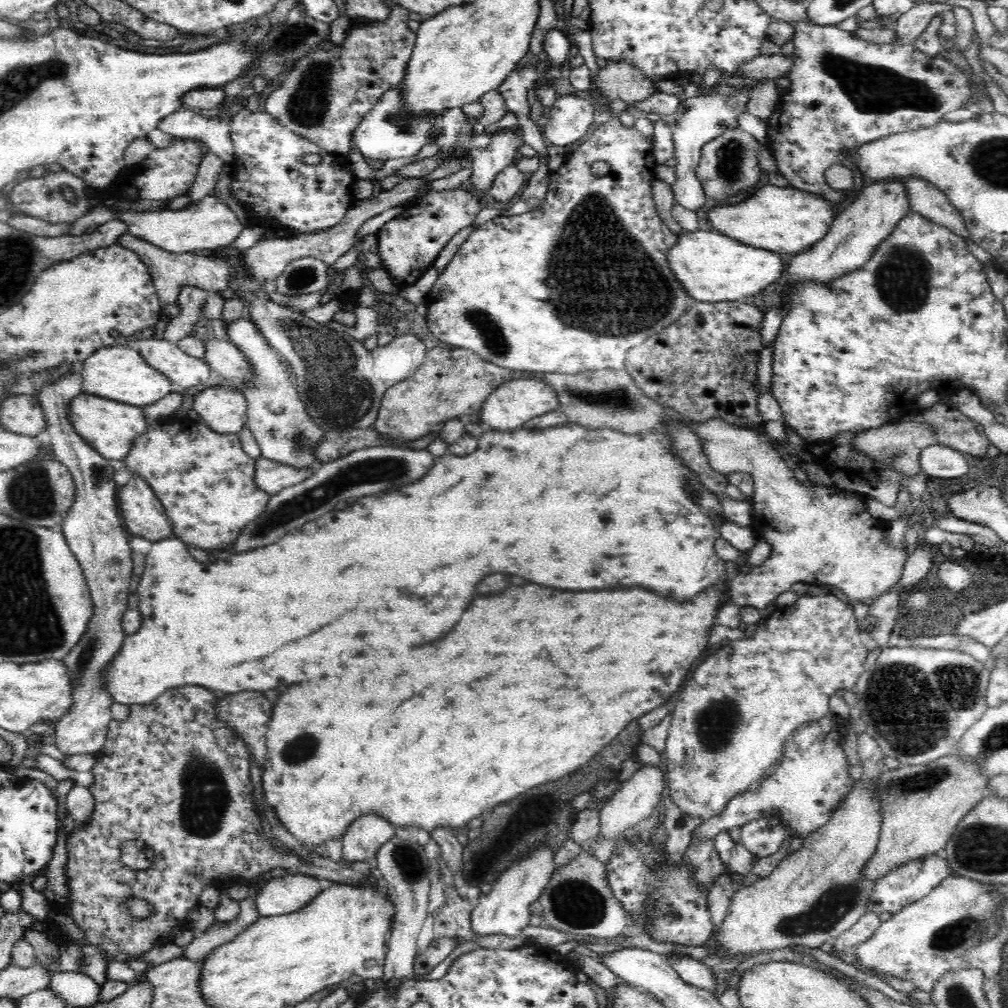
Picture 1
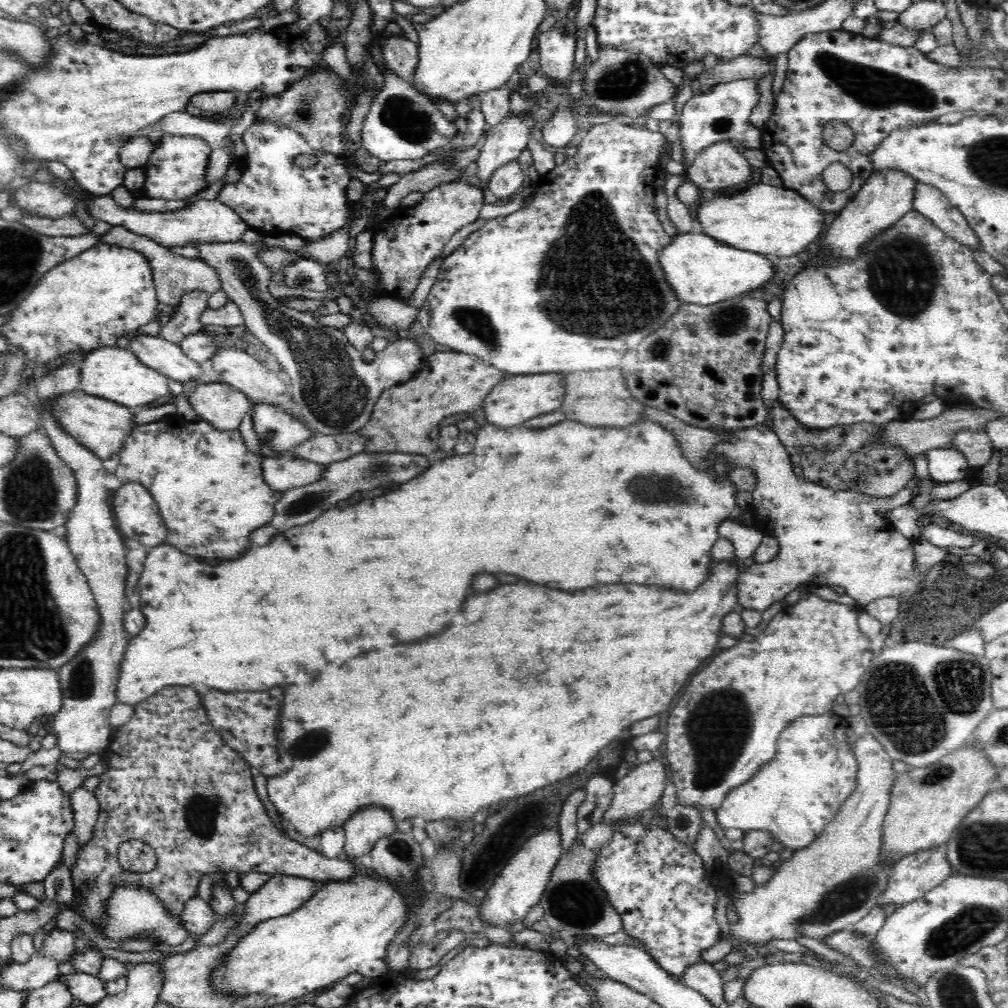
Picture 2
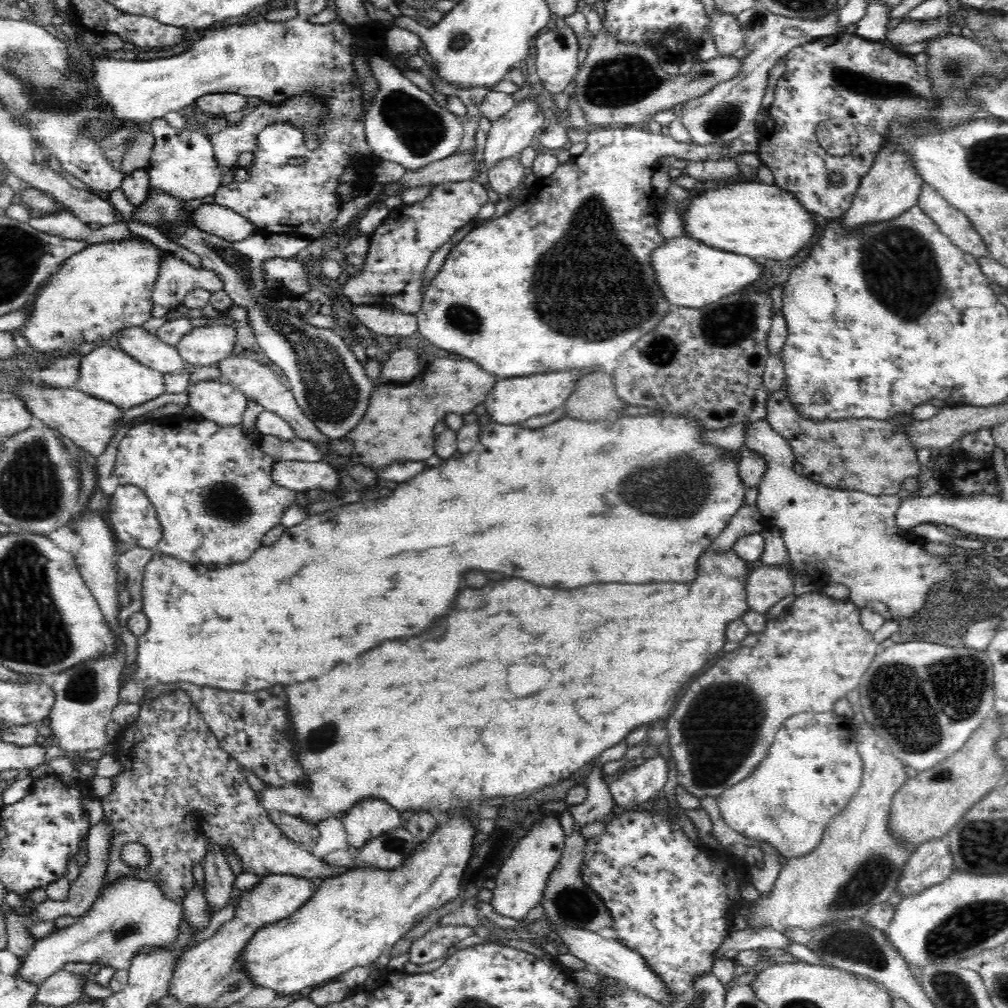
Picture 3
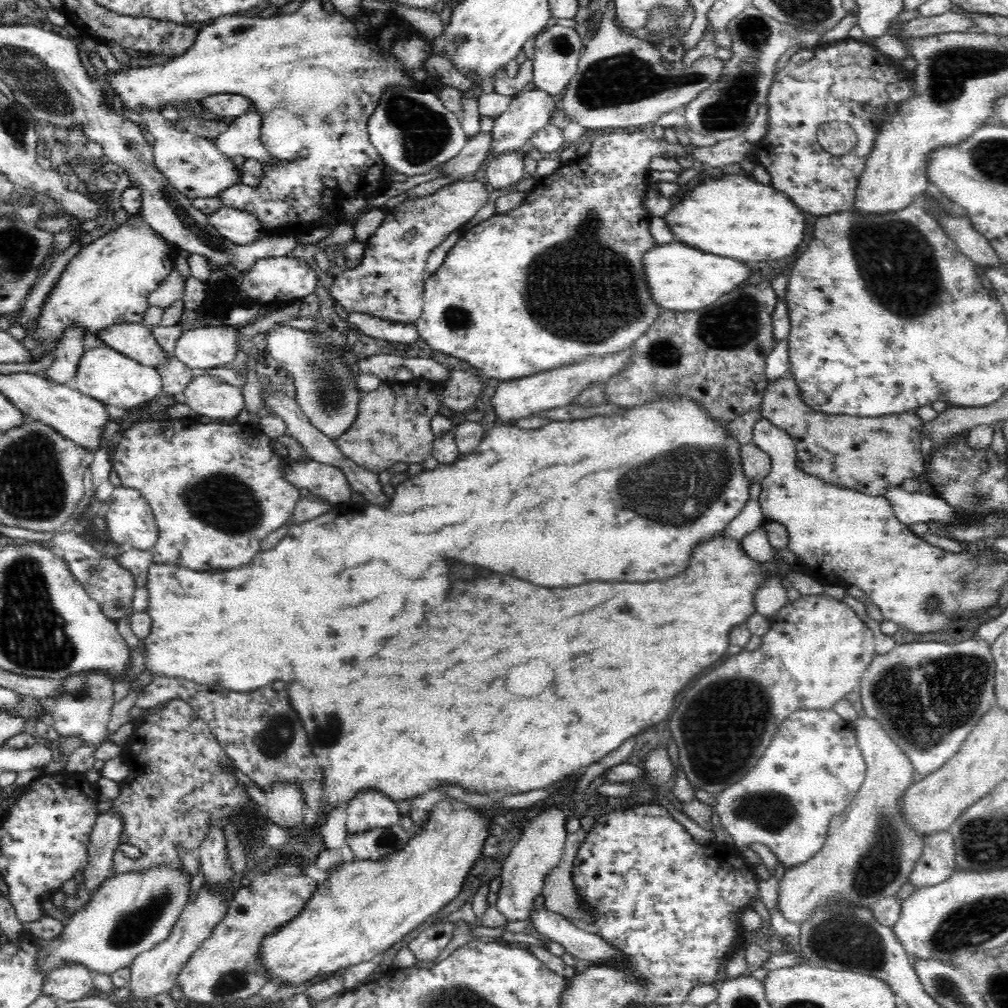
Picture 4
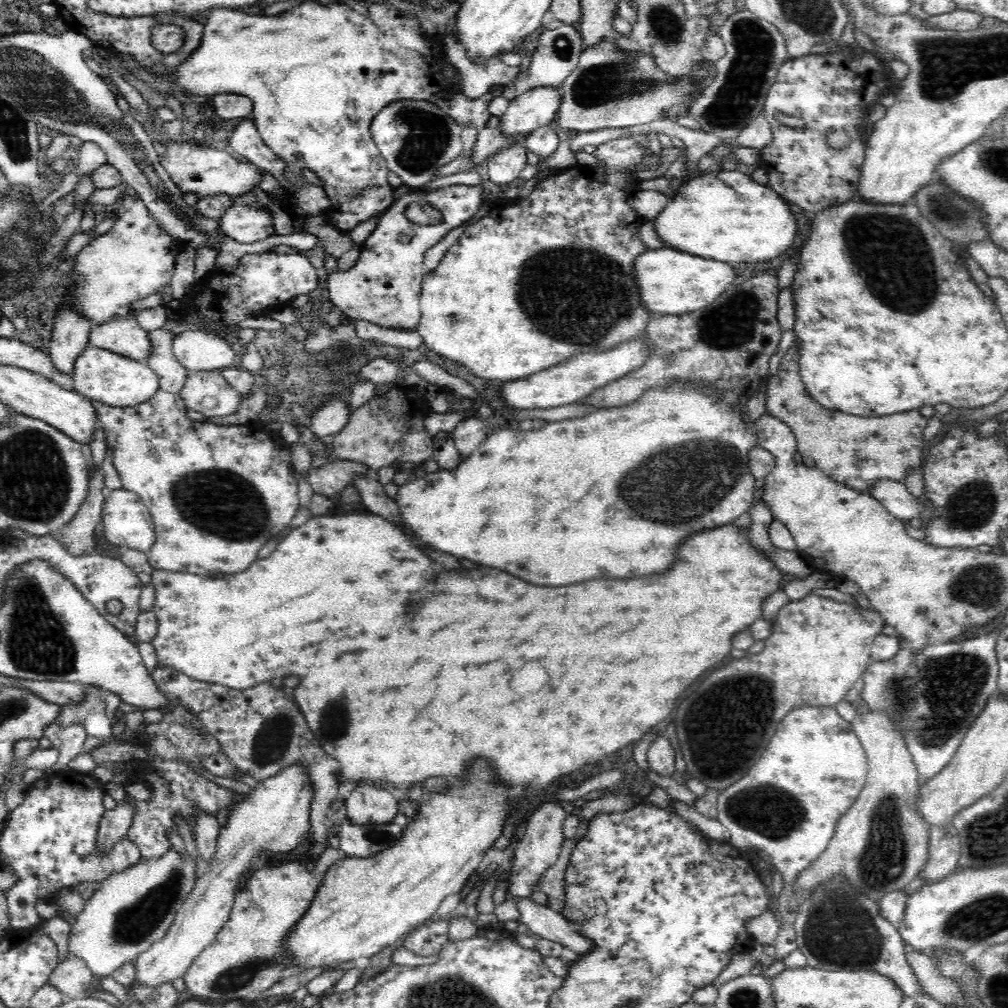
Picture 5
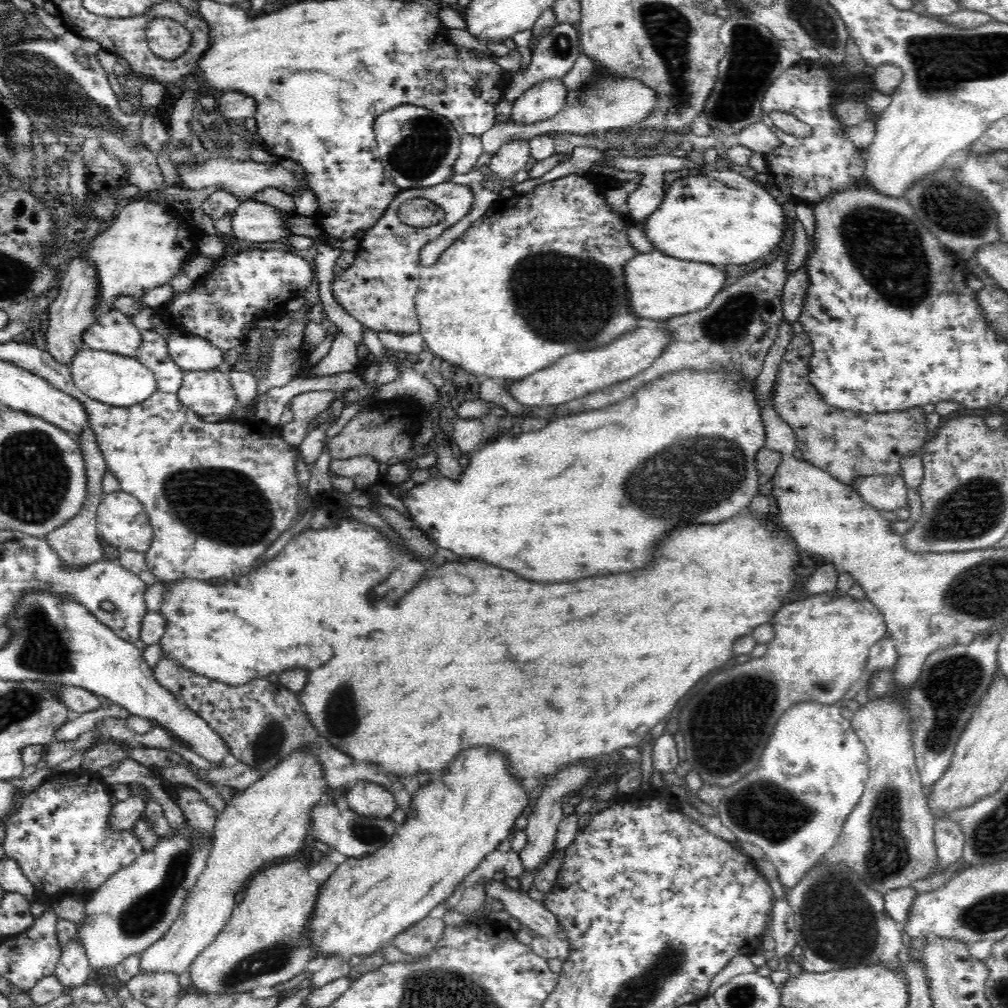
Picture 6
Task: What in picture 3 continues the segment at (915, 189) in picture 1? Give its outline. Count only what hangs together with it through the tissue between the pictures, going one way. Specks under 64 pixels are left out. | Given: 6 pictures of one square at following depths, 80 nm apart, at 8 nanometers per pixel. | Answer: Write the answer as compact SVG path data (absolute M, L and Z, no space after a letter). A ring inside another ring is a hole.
M924 183L917 205L934 221L938 229L944 233L958 248L979 259L989 257L983 238L976 232L968 217L954 208L930 184Z

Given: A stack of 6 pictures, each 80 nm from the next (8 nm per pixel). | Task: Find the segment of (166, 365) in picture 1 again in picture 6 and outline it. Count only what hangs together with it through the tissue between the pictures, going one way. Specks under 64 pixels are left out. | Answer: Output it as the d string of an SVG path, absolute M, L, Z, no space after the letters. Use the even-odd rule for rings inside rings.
M115 309L99 314L96 322L82 336L82 341L88 349L136 357L142 344L141 338L140 329L134 325L131 317Z

